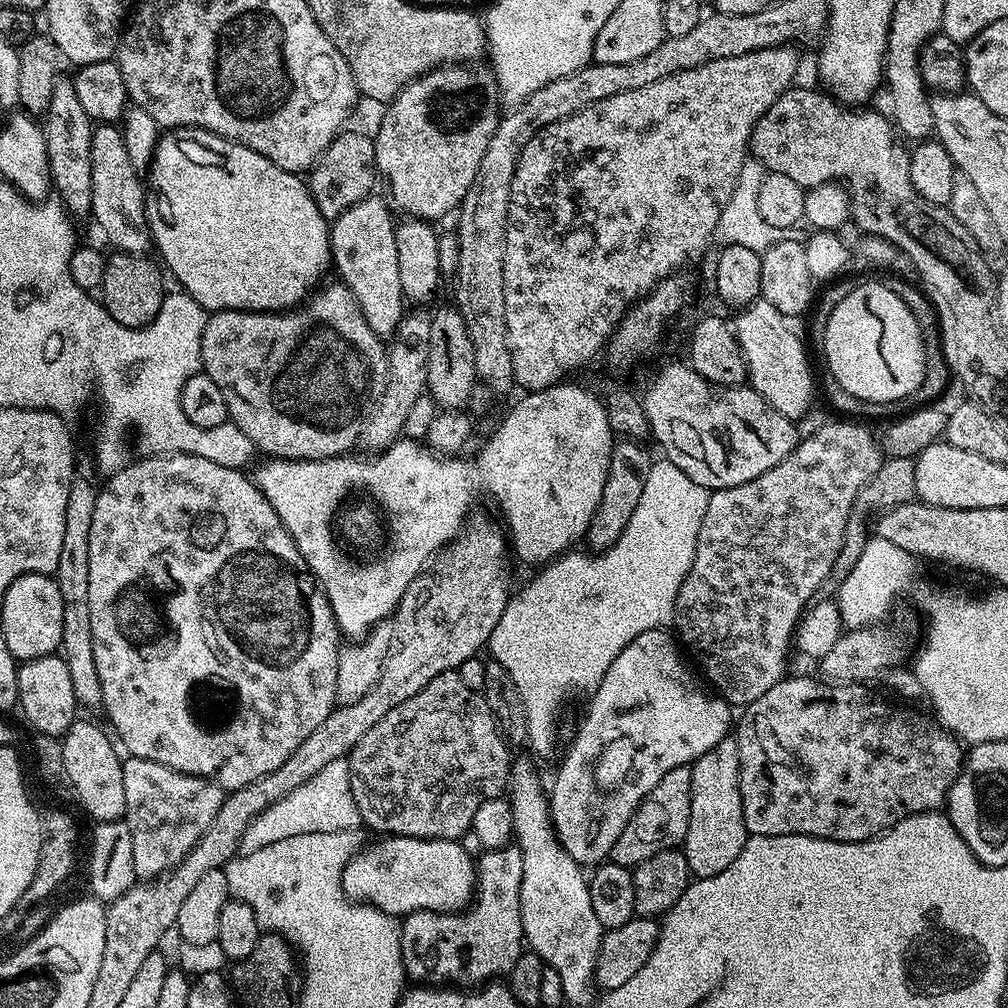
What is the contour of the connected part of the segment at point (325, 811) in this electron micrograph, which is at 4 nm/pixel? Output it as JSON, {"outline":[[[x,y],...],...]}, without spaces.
{"outline":[[[335,760],[330,762],[330,766],[322,766],[322,770],[318,770],[314,778],[298,786],[298,790],[286,794],[286,798],[269,804],[256,813],[242,834],[240,852],[262,850],[262,846],[271,846],[273,842],[282,842],[282,838],[294,838],[298,834],[350,832],[359,829],[361,824],[348,777],[348,761]]]}

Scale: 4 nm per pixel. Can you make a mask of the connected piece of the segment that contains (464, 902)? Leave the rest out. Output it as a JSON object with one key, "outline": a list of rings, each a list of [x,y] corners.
{"outline":[[[390,836],[381,839],[381,841],[381,844],[373,846],[372,852],[359,851],[356,856],[353,857],[351,863],[344,868],[340,884],[343,885],[344,893],[349,899],[367,902],[371,904],[373,908],[378,908],[388,913],[388,915],[397,918],[403,918],[407,916],[409,912],[458,912],[471,905],[474,899],[474,893],[476,892],[477,865],[474,863],[474,856],[472,860],[471,854],[463,848],[463,843],[455,840],[419,840],[418,838],[410,838],[409,836]]]}

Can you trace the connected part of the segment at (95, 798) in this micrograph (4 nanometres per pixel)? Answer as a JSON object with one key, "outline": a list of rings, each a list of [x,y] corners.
{"outline":[[[78,718],[60,740],[65,773],[68,775],[68,783],[71,784],[75,799],[80,799],[81,806],[96,822],[120,820],[124,816],[126,806],[126,790],[122,786],[122,756],[113,737],[105,732],[98,725]]]}

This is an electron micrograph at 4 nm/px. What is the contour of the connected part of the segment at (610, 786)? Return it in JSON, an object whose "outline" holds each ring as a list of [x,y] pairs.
{"outline":[[[651,628],[642,634],[638,634],[625,646],[622,654],[618,654],[618,658],[614,658],[614,662],[610,662],[610,670],[606,670],[602,682],[597,686],[596,691],[591,693],[589,700],[592,701],[588,704],[588,713],[585,714],[584,721],[581,722],[580,729],[577,730],[576,737],[573,738],[572,745],[568,748],[568,757],[560,764],[560,773],[557,774],[556,781],[550,784],[552,822],[556,834],[560,838],[560,844],[572,856],[577,858],[585,856],[588,860],[596,860],[595,862],[607,861],[612,855],[614,842],[618,842],[618,834],[622,834],[622,830],[626,830],[626,822],[630,822],[634,810],[641,800],[650,794],[650,790],[654,790],[654,786],[658,786],[658,782],[662,782],[665,774],[675,768],[683,768],[695,764],[698,758],[702,758],[702,754],[706,754],[706,750],[718,746],[718,742],[726,739],[730,729],[733,727],[733,709],[728,701],[719,694],[713,694],[699,679],[696,681],[692,677],[691,670],[684,665],[684,660],[680,657],[681,649],[678,647],[678,644],[678,649],[676,649],[675,643],[677,644],[677,641],[674,639],[673,633],[664,628]]]}

